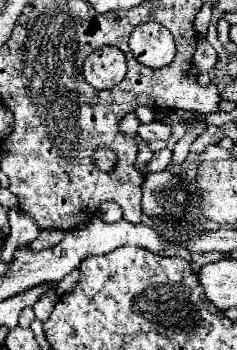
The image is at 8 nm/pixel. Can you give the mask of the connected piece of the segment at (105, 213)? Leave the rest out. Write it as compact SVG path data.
M103 202L101 208L99 208L99 216L101 216L105 222L119 222L119 220L123 218L121 208L119 208L115 202Z

